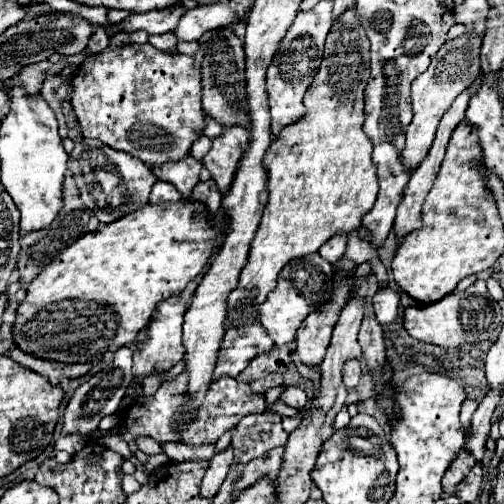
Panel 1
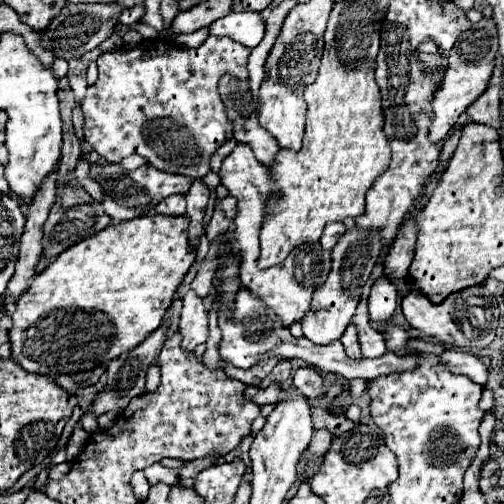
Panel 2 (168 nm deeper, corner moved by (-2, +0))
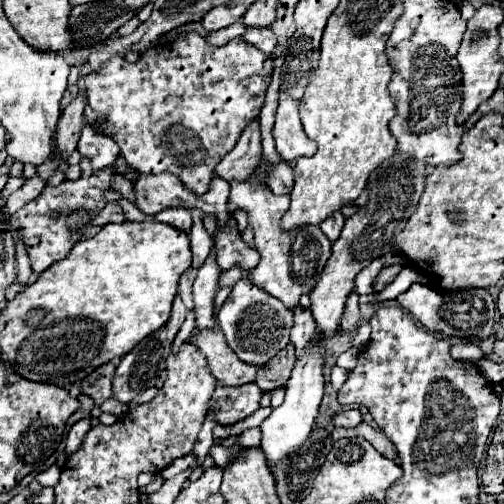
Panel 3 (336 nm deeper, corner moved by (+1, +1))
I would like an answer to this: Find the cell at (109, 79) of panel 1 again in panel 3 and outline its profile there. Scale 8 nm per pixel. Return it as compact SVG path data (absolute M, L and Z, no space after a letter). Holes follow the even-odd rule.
M187 32L175 38L171 46L153 46L153 50L141 54L135 64L127 64L123 58L111 58L101 74L89 74L85 78L85 90L89 106L105 118L101 132L119 144L121 156L133 170L141 174L171 172L179 176L183 186L193 194L205 194L211 174L221 162L221 154L231 152L241 132L253 120L259 120L271 74L273 58L243 38L235 38L227 46L217 48L197 32Z

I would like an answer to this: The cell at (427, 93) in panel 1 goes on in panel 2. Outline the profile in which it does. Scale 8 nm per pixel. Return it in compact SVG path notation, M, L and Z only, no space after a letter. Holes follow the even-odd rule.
M492 19L478 21L472 29L464 31L454 47L448 53L448 67L444 69L444 77L438 89L432 95L432 117L430 117L430 133L428 139L432 143L442 141L450 129L458 123L458 117L466 111L466 107L484 91L488 79L492 75L492 59L496 55L496 25Z

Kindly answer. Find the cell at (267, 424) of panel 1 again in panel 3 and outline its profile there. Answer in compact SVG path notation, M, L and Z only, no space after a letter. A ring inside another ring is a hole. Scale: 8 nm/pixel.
M211 446L209 448L209 454L211 454L211 458L215 460L215 464L217 466L225 466L227 464L227 460L229 460L229 456L231 458L235 458L235 454L237 454L239 450L233 450L233 448L225 448L225 446Z

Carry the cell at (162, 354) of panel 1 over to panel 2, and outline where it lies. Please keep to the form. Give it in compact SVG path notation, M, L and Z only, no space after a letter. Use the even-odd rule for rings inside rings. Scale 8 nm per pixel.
M188 291L182 301L184 305L180 311L180 325L178 325L178 333L182 335L180 347L184 351L192 351L196 345L206 341L208 313L204 301L194 291Z

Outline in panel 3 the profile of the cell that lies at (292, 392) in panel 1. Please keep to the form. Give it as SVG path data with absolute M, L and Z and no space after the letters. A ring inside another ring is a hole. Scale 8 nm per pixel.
M255 382L239 388L219 384L207 406L209 410L213 410L213 420L217 424L233 426L259 410L261 394L263 392L255 386Z

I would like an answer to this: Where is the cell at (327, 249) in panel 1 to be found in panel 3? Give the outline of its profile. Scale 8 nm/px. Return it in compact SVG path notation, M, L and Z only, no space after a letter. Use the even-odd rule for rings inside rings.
M335 210L335 212L333 212L329 218L325 218L319 226L321 226L321 230L325 232L325 236L327 236L331 242L335 242L335 240L339 238L339 234L341 234L343 224L345 224L345 216L341 214L341 210Z

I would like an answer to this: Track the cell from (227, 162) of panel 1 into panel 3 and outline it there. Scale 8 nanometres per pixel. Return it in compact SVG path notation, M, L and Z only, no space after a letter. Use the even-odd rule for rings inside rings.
M231 182L229 202L249 214L249 226L255 230L255 248L261 254L261 262L247 278L261 290L279 298L287 308L297 306L301 294L309 294L317 284L317 278L331 256L331 242L323 236L319 226L283 230L281 216L287 212L291 200L289 196L275 196L265 184L257 186L255 182Z

